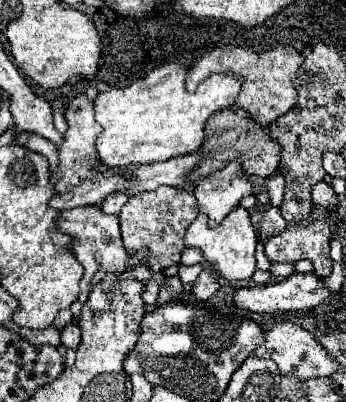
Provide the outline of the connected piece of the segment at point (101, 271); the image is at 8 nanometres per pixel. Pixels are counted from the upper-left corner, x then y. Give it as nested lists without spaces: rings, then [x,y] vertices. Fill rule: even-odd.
[[[81,206],[81,208],[73,208],[73,210],[63,210],[59,224],[61,224],[61,232],[71,234],[77,240],[71,250],[85,268],[85,274],[81,280],[81,294],[79,294],[81,302],[85,302],[89,298],[89,292],[95,284],[109,282],[111,280],[109,274],[117,276],[121,270],[145,263],[148,250],[146,248],[140,249],[142,252],[138,254],[138,257],[127,256],[127,252],[123,248],[121,234],[119,234],[119,218],[116,215],[103,214],[101,208],[97,208],[97,206],[93,206],[93,208]]]

